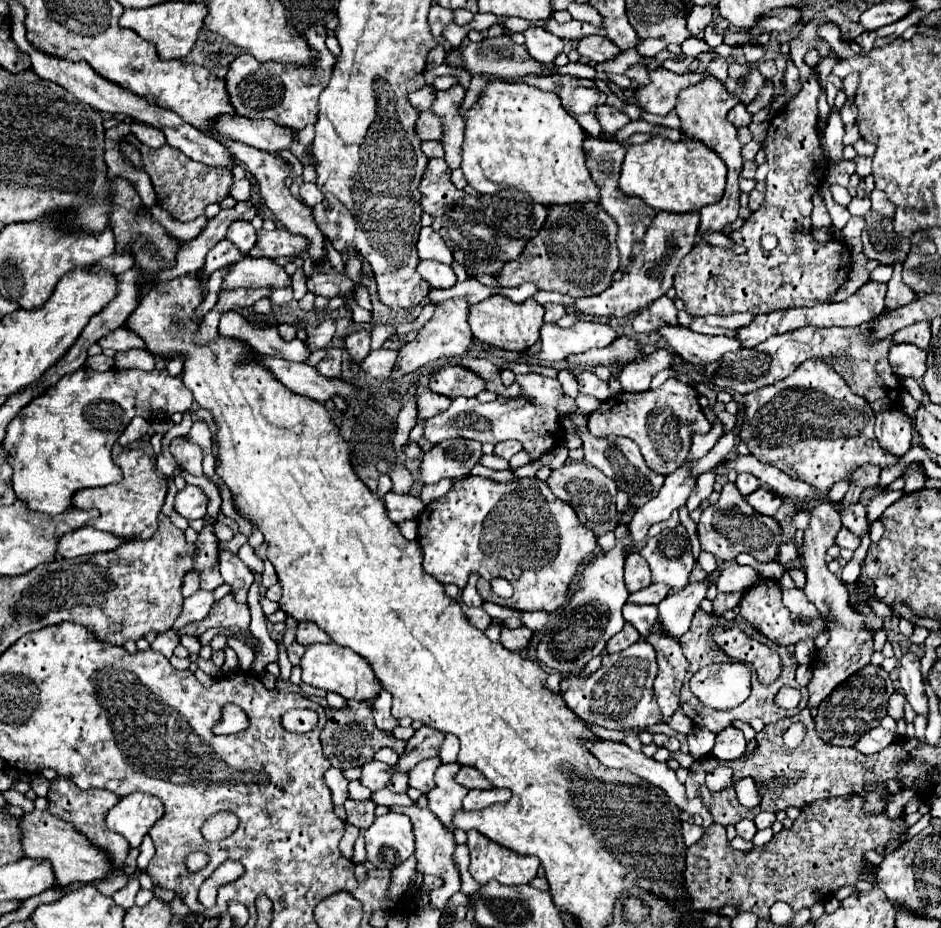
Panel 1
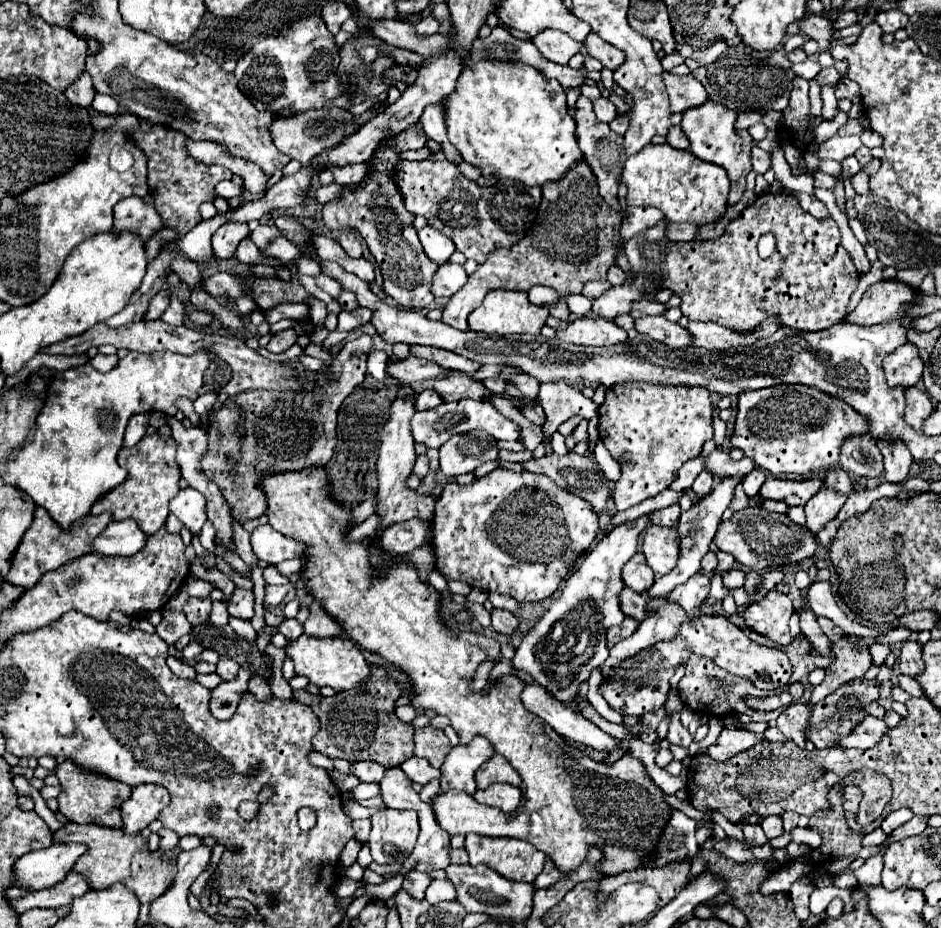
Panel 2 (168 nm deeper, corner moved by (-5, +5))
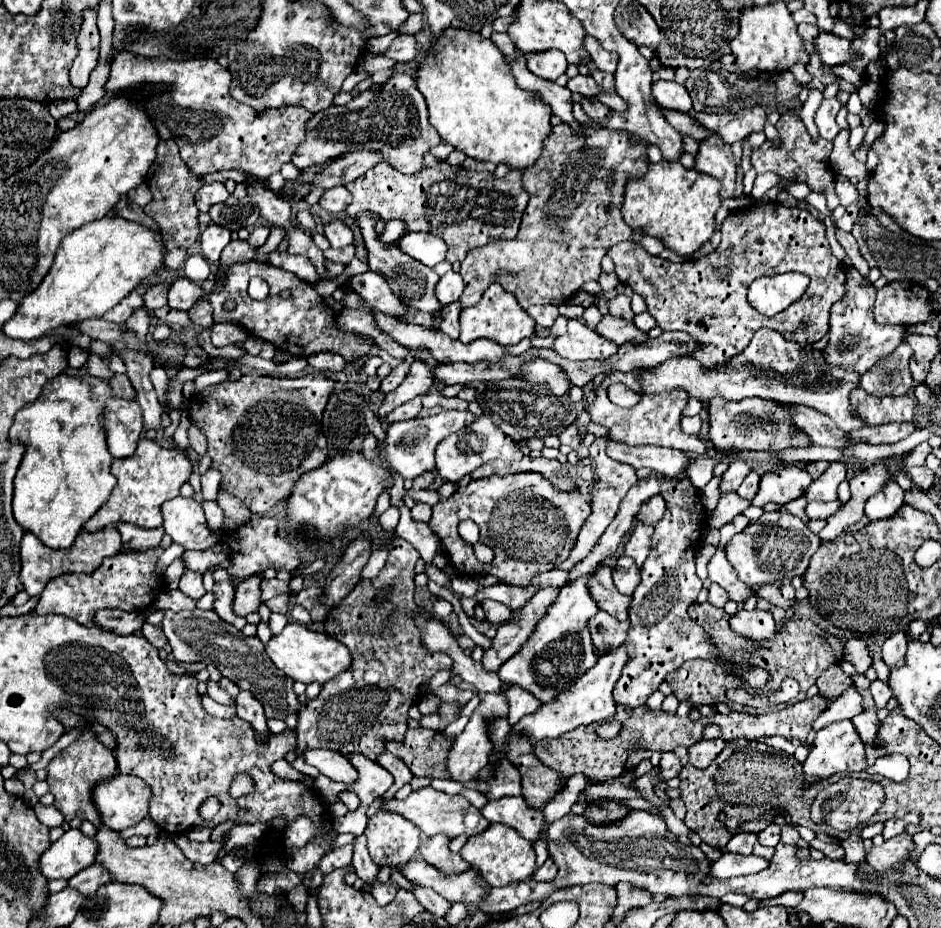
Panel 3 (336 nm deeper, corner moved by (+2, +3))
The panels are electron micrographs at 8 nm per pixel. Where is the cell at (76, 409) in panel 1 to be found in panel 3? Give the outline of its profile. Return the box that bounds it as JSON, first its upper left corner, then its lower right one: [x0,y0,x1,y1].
[10,373,134,549]

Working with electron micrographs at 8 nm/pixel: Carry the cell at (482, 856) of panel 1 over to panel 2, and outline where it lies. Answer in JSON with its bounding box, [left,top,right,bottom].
[465,833,545,883]

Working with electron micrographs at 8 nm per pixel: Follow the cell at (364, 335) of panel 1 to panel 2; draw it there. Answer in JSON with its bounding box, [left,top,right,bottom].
[201,333,371,525]

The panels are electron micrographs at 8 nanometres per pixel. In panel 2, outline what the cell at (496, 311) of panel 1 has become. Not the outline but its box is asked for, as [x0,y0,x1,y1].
[469,289,549,335]

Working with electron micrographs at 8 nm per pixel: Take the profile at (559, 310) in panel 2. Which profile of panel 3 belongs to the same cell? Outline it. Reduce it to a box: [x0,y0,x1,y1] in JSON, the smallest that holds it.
[526,305,558,327]

